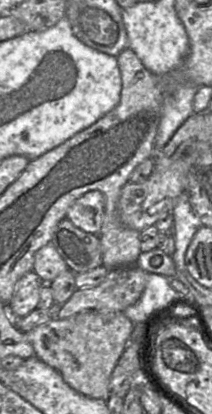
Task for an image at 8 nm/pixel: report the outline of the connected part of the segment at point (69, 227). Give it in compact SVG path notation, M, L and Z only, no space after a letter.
M67 217L58 223L50 243L75 274L103 265L99 236L76 227Z

